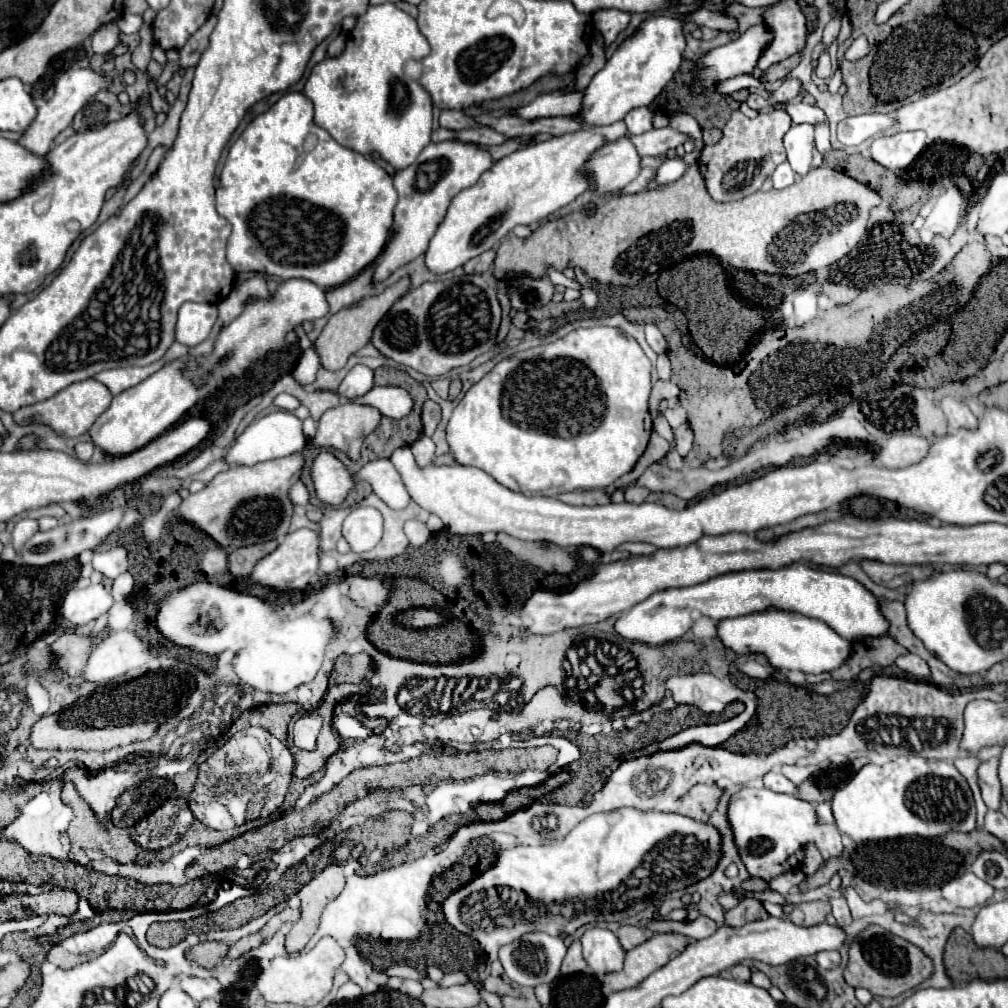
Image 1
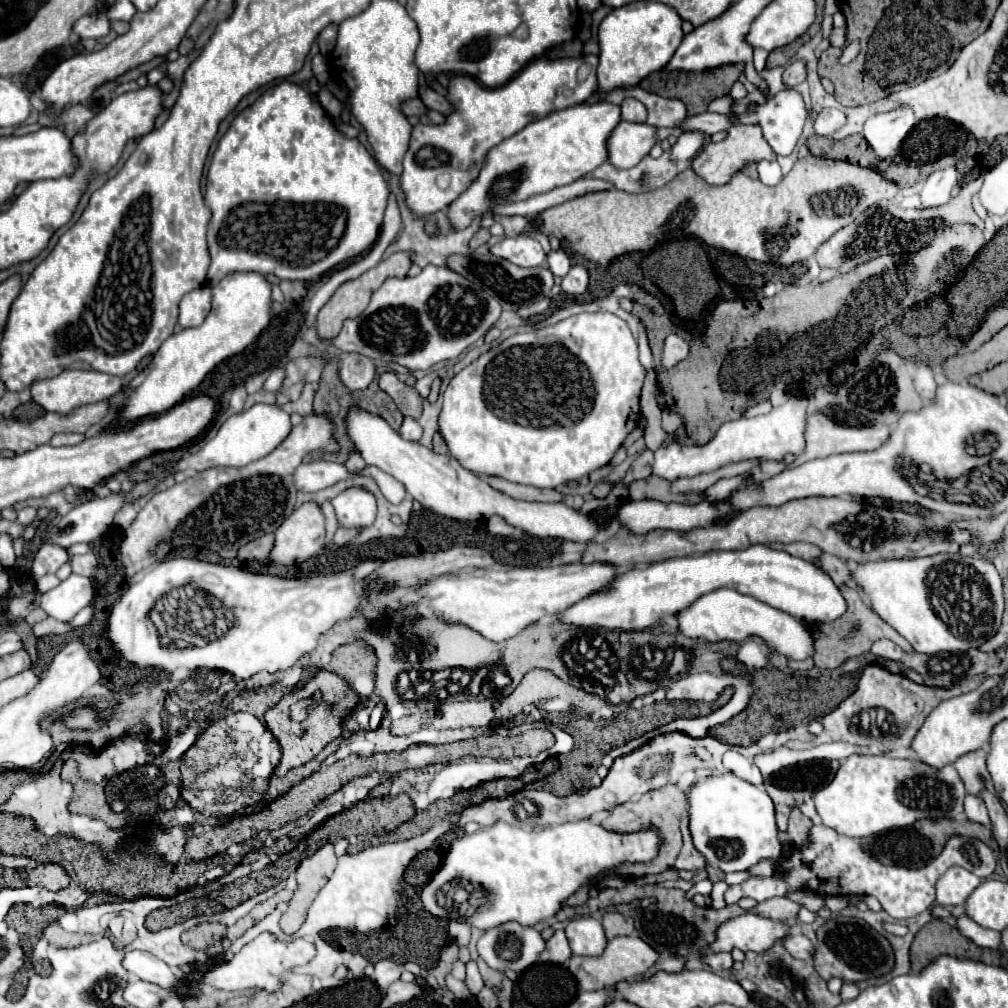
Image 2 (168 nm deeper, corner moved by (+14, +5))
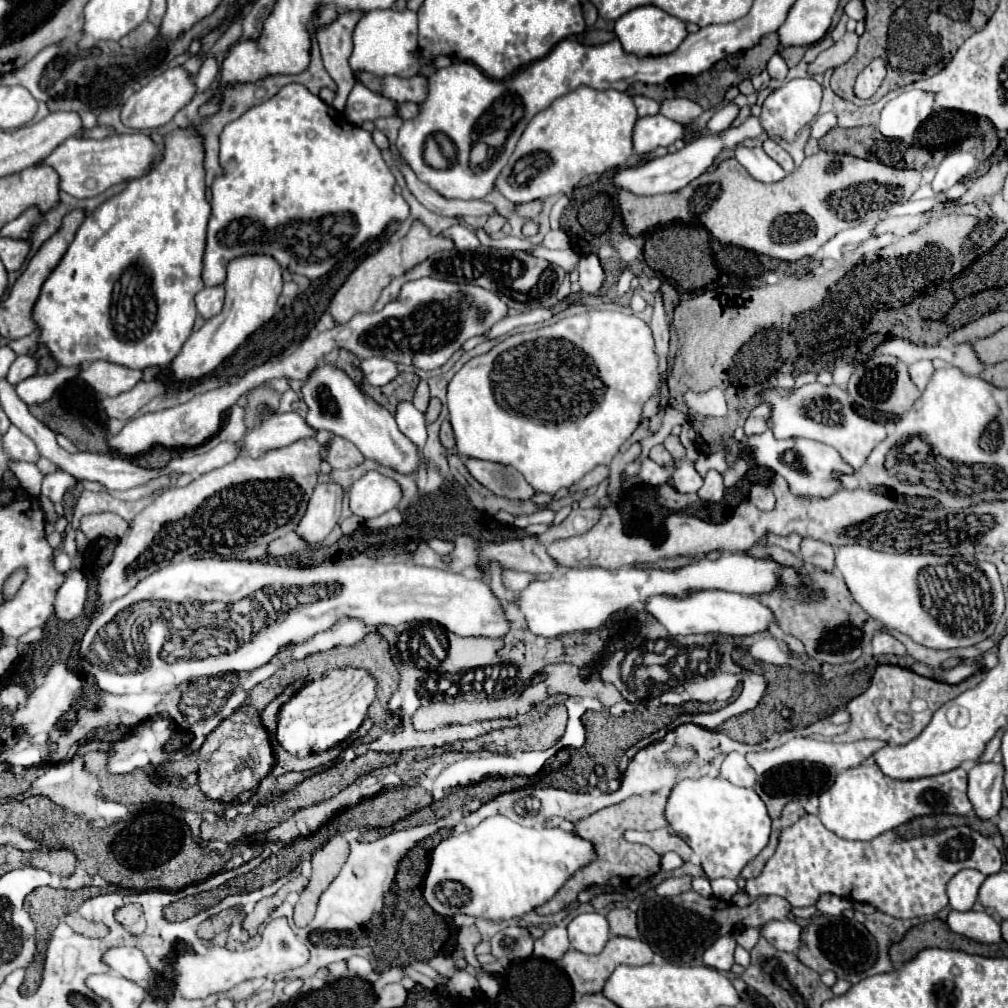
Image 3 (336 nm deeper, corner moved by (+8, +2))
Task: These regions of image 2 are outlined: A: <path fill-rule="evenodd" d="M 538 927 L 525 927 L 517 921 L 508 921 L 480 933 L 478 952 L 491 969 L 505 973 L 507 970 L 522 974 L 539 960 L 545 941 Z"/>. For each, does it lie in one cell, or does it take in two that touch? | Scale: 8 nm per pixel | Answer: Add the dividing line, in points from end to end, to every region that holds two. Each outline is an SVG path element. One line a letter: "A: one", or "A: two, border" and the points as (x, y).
A: one

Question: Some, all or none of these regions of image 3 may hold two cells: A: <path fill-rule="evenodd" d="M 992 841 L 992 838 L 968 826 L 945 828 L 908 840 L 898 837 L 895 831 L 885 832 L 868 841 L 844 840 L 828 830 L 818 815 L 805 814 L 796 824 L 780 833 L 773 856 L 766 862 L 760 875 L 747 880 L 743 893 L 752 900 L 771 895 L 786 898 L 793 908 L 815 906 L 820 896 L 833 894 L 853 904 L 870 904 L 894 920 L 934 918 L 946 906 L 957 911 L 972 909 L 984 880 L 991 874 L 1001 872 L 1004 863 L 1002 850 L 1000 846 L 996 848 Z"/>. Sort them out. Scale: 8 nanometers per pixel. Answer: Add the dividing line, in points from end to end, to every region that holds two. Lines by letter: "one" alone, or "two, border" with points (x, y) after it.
A: two, border (987, 876), (977, 869), (960, 869), (945, 886), (949, 905)

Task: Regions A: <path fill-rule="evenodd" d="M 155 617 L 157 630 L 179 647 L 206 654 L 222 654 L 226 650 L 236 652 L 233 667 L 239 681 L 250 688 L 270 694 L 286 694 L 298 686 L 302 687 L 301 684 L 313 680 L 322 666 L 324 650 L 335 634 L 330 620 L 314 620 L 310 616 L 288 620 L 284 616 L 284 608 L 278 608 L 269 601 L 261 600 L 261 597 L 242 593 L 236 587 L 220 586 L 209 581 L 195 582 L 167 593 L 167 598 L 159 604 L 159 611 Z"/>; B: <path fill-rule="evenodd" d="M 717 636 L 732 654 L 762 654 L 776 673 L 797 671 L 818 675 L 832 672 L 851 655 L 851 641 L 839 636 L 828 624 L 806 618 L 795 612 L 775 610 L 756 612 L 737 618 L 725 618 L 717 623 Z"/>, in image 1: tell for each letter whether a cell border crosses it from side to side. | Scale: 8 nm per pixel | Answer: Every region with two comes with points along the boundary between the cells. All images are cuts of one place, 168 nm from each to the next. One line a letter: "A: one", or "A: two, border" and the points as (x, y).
A: one
B: one

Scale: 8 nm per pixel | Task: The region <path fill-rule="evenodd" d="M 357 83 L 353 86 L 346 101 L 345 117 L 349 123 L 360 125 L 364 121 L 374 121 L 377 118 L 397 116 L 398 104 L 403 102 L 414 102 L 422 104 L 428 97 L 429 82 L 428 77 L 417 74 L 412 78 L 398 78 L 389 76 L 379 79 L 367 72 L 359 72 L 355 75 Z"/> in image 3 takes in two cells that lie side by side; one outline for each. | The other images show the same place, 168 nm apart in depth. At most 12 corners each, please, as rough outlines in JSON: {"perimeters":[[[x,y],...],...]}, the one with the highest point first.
{"perimeters":[[[367,72],[357,82],[375,94],[403,104],[422,104],[428,97],[428,77],[389,76]],[[357,82],[346,101],[349,123],[397,116],[398,104]]]}

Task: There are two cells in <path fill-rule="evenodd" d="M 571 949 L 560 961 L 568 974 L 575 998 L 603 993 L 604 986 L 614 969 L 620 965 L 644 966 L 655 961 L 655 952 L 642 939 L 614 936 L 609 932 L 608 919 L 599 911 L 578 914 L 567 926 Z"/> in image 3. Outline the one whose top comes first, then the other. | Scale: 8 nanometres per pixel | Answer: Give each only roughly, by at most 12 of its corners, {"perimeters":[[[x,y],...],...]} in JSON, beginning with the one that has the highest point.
{"perimeters":[[[599,911],[578,914],[567,926],[571,949],[600,954],[608,919]],[[611,935],[600,954],[570,949],[560,966],[575,998],[603,993],[617,966],[653,963],[642,939]]]}

